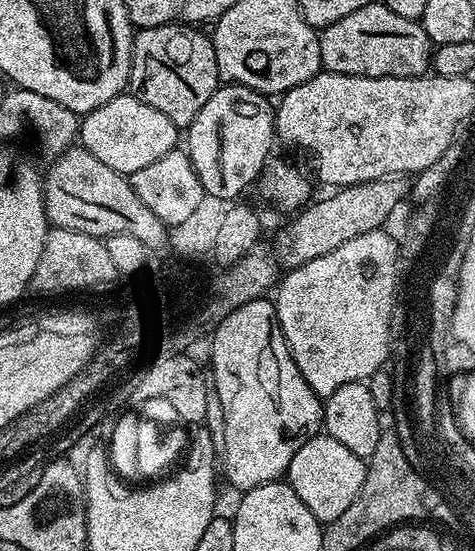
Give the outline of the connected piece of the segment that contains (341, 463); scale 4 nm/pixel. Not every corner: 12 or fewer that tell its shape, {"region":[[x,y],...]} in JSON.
{"region":[[319,434],[285,479],[319,522],[340,518],[366,460]]}

